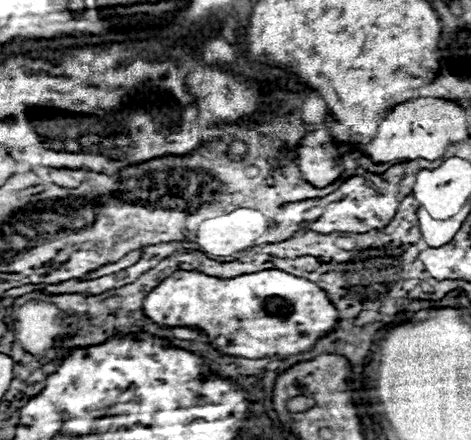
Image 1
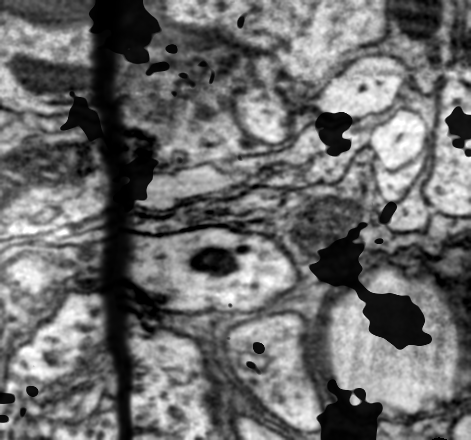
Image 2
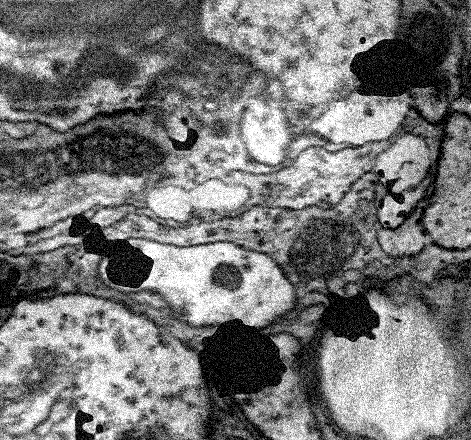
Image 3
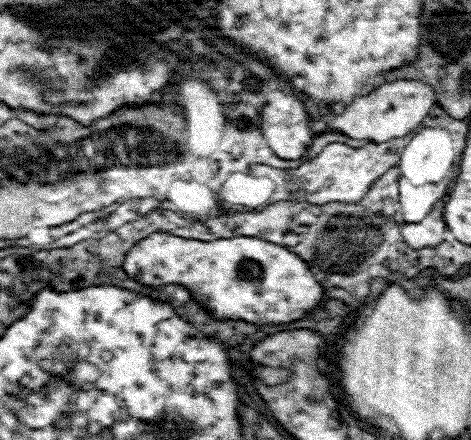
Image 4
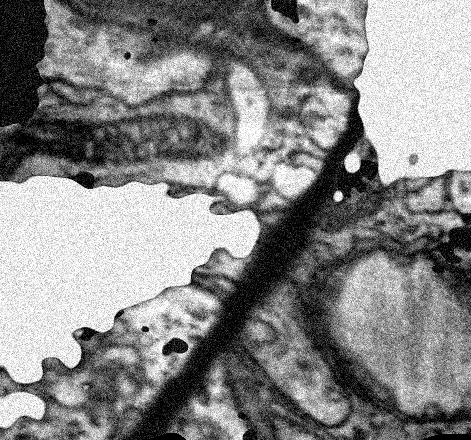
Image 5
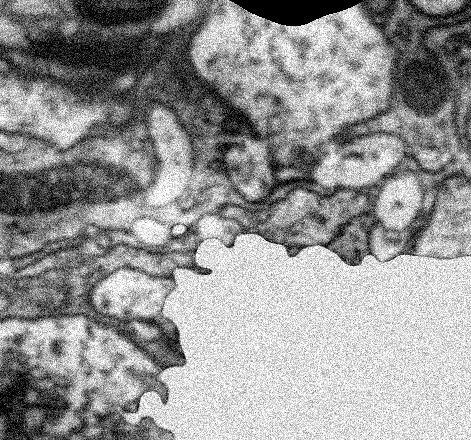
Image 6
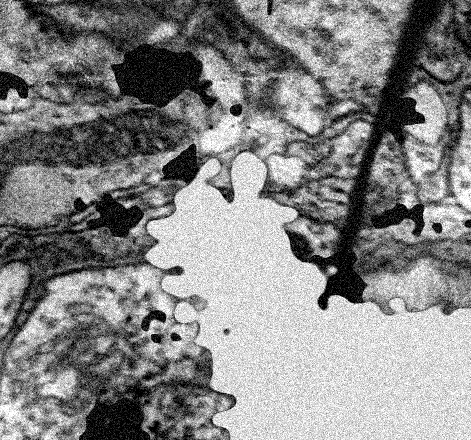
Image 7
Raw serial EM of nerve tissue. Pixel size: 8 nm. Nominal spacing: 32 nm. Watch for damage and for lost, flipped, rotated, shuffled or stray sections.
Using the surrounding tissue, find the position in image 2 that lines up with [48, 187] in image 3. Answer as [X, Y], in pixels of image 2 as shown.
[89, 176]

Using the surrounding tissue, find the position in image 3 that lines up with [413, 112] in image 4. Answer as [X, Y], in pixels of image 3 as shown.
[389, 116]

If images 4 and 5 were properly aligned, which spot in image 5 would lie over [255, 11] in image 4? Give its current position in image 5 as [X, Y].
[309, 5]

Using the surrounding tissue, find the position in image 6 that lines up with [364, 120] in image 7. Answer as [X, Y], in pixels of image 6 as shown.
[303, 189]

